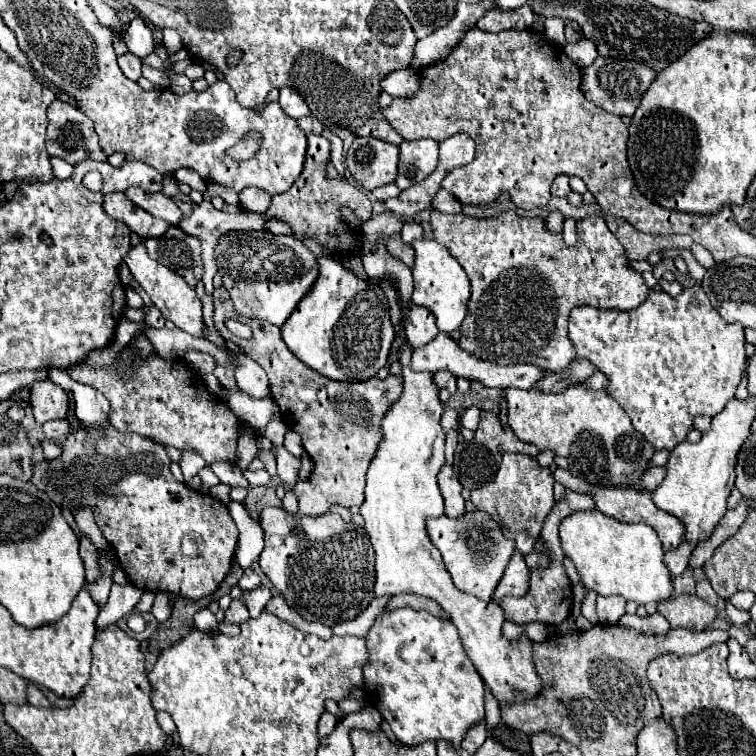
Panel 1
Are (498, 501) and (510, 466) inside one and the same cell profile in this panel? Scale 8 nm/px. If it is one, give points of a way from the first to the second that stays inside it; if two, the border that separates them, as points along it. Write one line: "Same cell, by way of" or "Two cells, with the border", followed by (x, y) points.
Same cell, by way of (504, 484)

